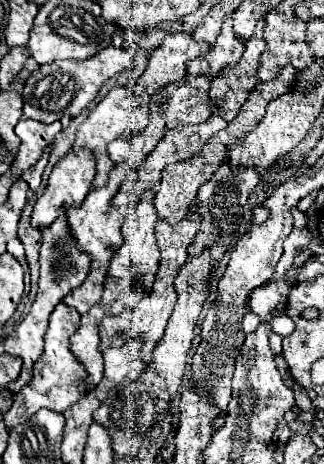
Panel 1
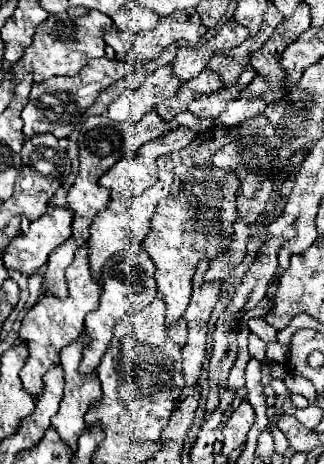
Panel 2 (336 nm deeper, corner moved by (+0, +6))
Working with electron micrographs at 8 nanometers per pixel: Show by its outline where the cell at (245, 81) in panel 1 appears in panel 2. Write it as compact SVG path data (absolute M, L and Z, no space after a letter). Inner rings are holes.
M231 86L231 88L225 88L225 90L219 90L215 94L205 94L205 96L199 96L195 98L191 104L189 104L189 112L195 116L195 118L219 118L221 112L227 108L227 104L231 100L237 100L239 98L239 88L237 86Z

